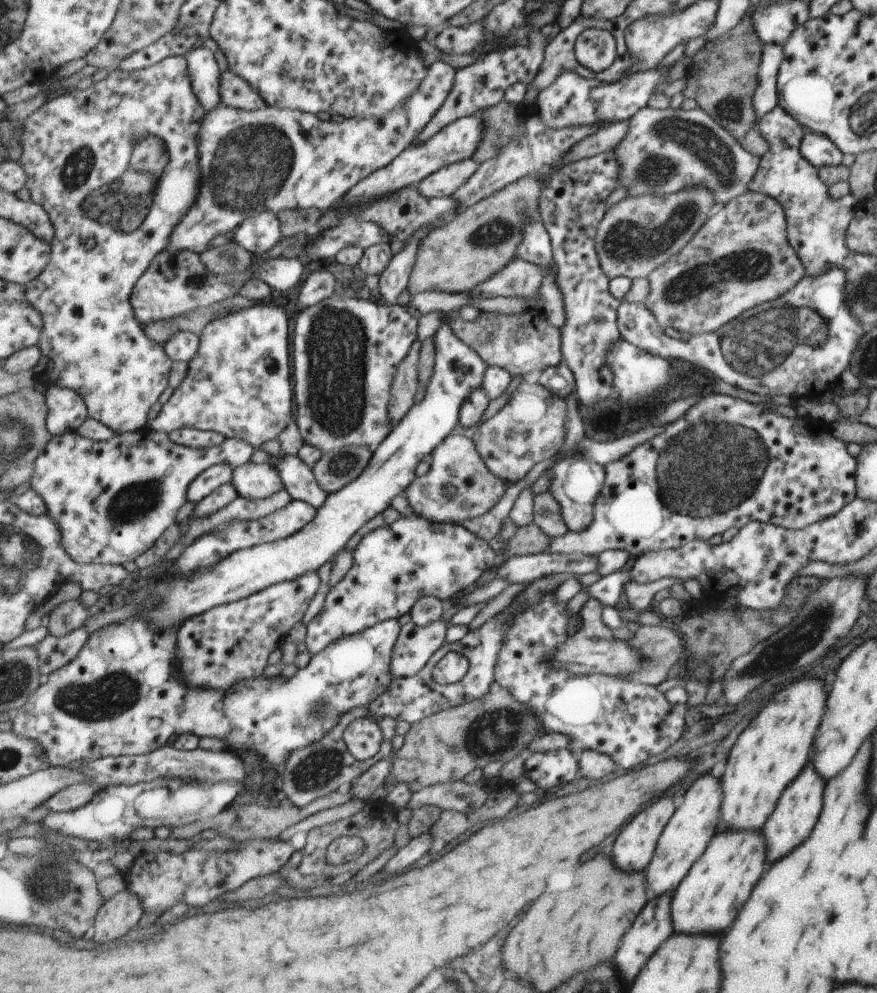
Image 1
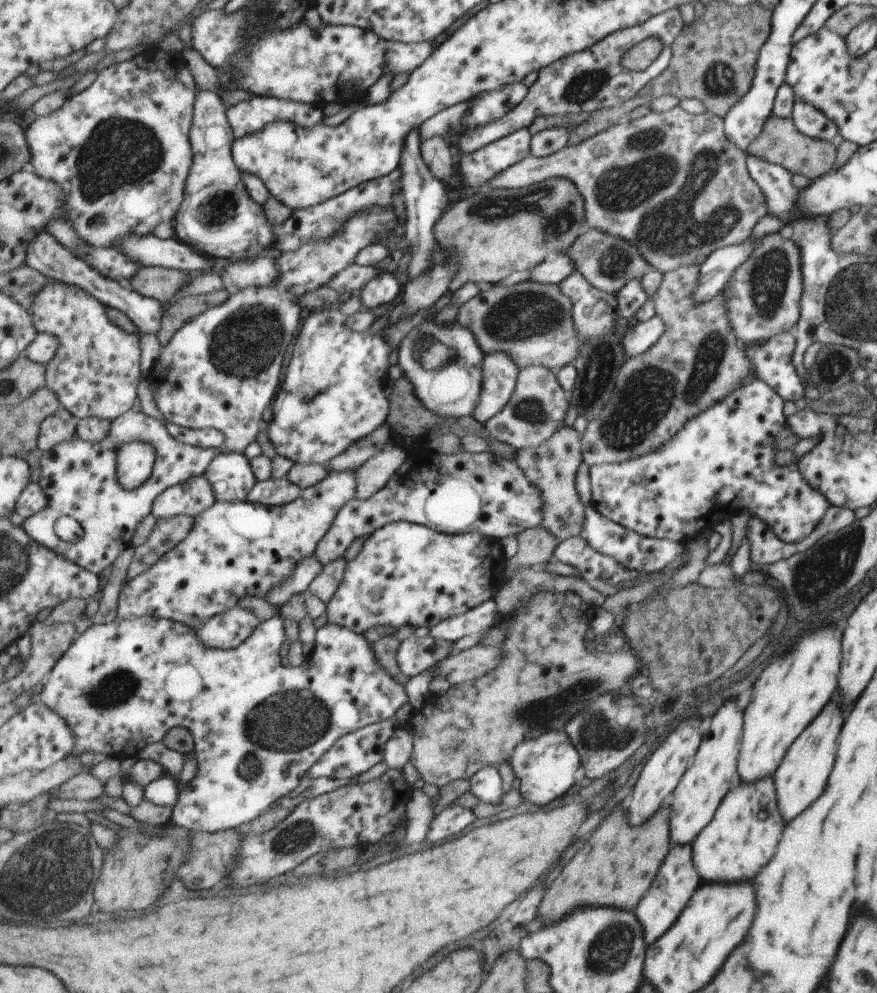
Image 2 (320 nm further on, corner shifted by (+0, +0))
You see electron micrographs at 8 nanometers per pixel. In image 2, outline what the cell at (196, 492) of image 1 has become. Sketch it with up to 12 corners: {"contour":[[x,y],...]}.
{"contour":[[203,474],[157,498],[158,519],[196,517],[217,502]]}

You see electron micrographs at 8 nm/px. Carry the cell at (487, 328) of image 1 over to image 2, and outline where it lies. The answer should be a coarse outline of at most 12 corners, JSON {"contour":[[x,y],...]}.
{"contour":[[555,284],[495,286],[455,321],[485,354],[557,372],[577,357]]}

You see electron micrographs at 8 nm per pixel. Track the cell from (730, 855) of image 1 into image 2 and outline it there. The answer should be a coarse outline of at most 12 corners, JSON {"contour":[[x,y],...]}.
{"contour":[[764,777],[737,783],[692,840],[701,882],[751,880],[783,822]]}

